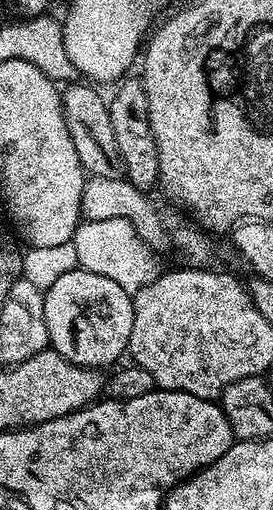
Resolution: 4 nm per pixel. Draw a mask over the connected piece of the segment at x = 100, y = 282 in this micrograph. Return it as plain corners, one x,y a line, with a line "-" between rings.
76,269
64,273
45,292
45,325
50,346
70,363
82,367
107,369
110,363
124,358
133,329
133,295
121,289
117,281

